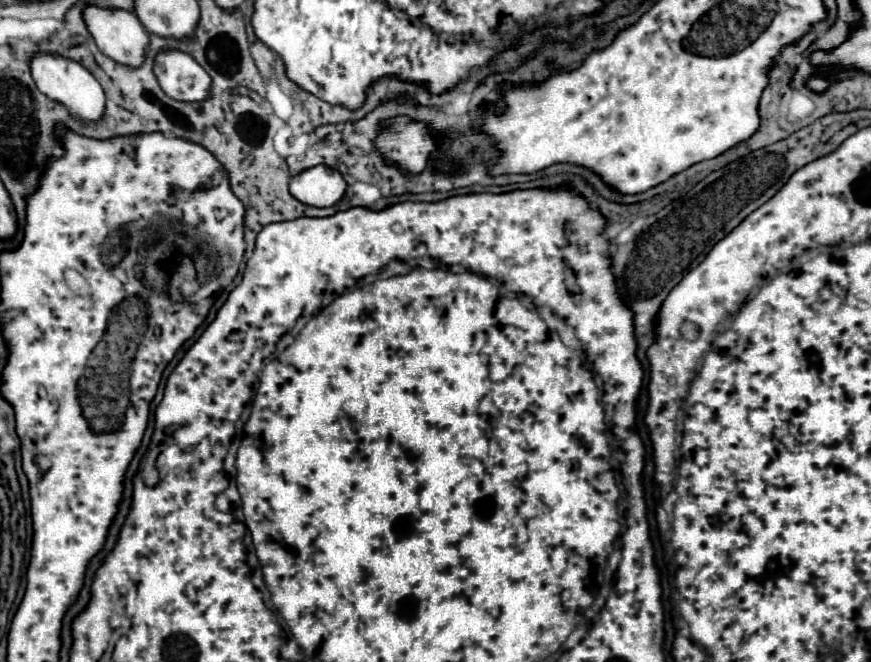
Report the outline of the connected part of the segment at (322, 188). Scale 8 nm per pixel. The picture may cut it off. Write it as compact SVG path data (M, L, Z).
M325 166L317 168L307 168L305 172L299 172L297 176L291 178L289 182L289 192L301 200L307 206L333 206L347 190L347 184L343 176Z

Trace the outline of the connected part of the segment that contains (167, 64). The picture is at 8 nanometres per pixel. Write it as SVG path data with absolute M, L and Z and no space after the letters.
M165 50L155 56L153 72L167 96L175 100L199 102L209 94L211 78L193 60L193 56L181 50Z

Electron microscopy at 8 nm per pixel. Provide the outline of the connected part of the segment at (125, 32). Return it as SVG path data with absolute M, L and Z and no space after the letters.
M89 4L83 10L83 20L85 20L85 26L89 28L95 44L99 46L99 50L105 56L109 56L115 62L125 64L125 66L139 66L143 62L145 48L149 44L149 36L133 12L117 10L117 8L113 8L113 10L111 8L99 8L99 6Z

